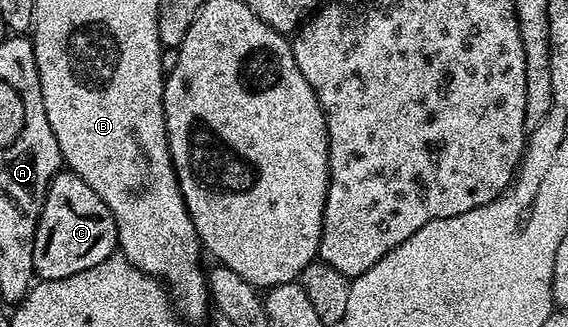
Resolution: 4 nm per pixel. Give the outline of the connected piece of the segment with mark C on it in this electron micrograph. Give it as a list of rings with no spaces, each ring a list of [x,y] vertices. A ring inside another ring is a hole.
[[[60,169],[53,177],[37,221],[37,233],[33,241],[33,265],[40,280],[73,277],[73,273],[85,273],[93,265],[101,265],[116,254],[119,234],[109,205],[85,185],[77,173]]]

